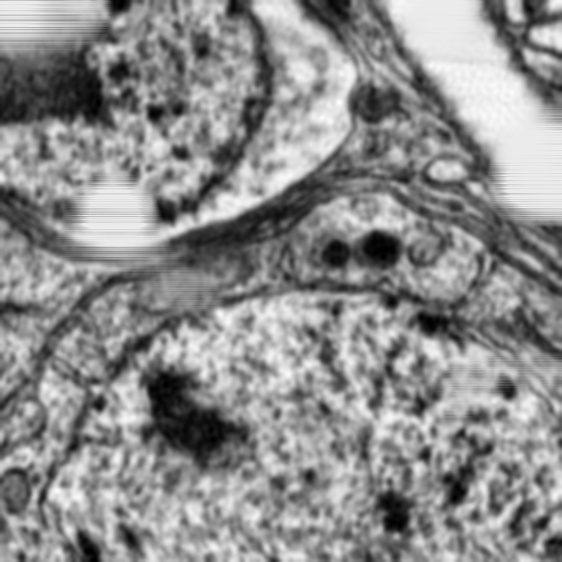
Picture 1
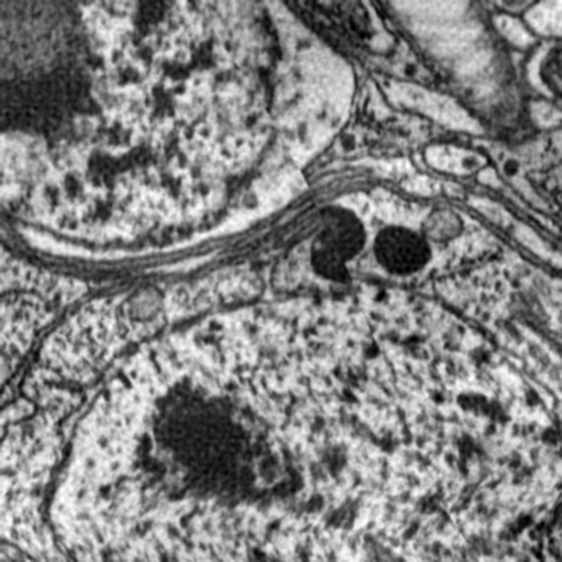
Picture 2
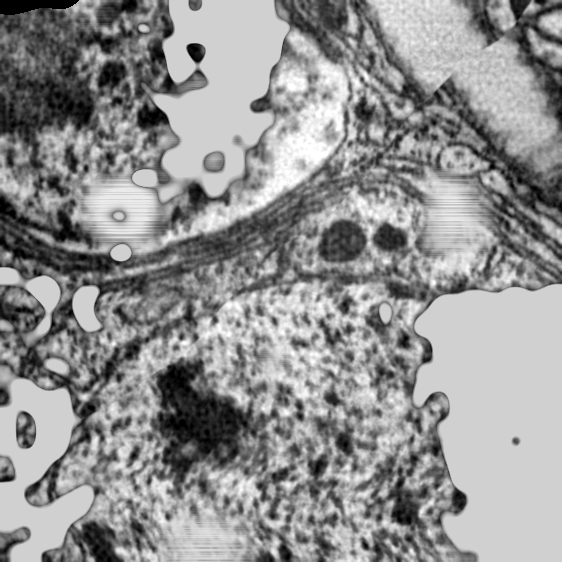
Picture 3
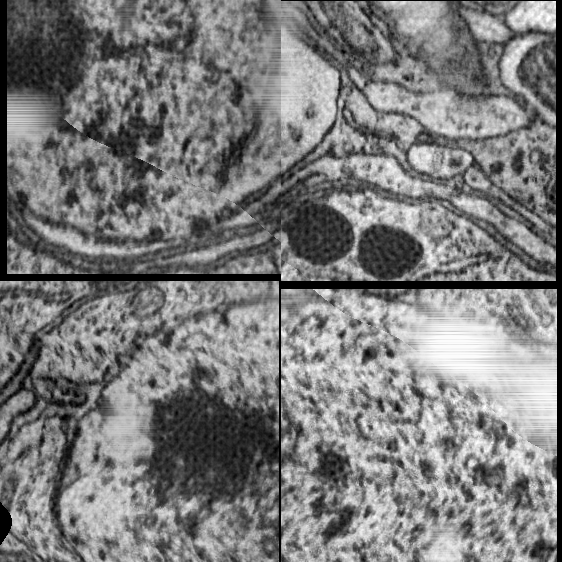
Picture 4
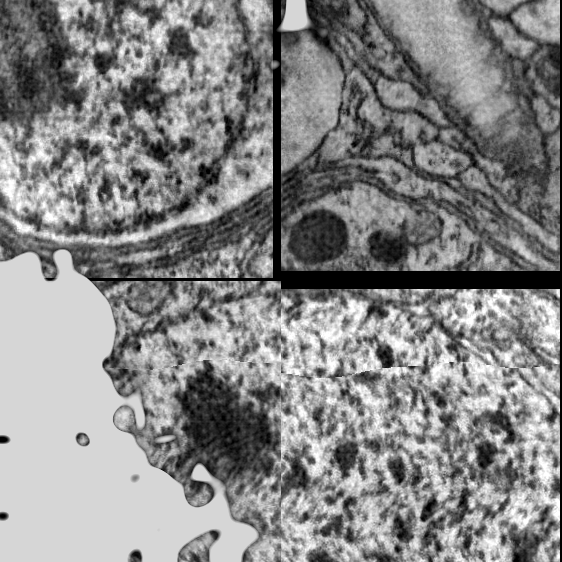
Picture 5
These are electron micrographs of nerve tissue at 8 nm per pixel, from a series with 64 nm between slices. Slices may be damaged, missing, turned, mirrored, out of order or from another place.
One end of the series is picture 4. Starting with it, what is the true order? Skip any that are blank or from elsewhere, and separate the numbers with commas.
4, 2, 5, 3, 1

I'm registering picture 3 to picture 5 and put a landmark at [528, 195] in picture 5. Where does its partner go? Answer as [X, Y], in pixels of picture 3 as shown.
[554, 196]

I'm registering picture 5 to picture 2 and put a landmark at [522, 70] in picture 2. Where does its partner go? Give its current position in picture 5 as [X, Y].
[511, 69]

